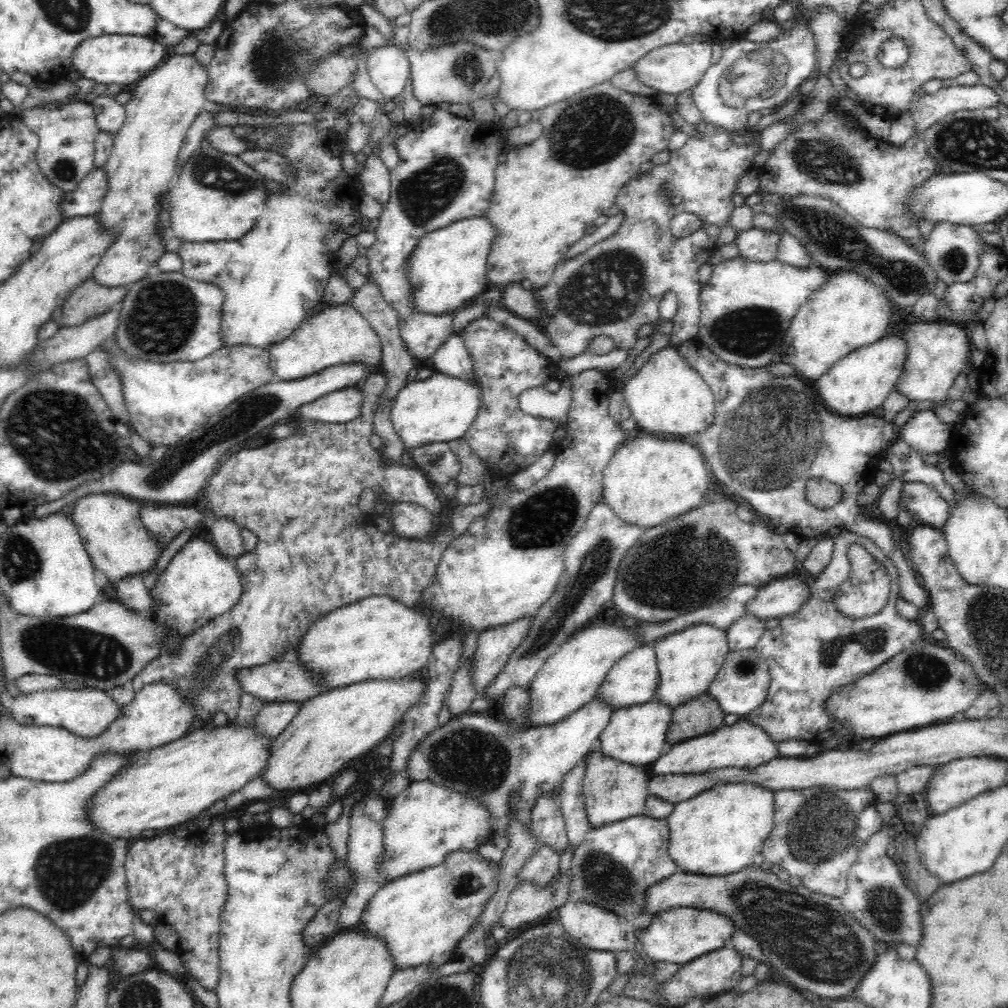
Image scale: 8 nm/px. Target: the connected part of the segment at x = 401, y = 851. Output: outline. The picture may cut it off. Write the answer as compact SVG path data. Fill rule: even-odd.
M412 781L408 788L393 798L383 820L382 847L384 847L384 854L382 854L382 864L378 866L380 867L378 873L382 875L384 884L401 876L440 864L452 851L474 851L481 844L490 842L489 837L493 829L490 827L490 817L488 816L490 816L490 811L476 797L470 797L466 793L454 791L450 787L444 787L432 781Z

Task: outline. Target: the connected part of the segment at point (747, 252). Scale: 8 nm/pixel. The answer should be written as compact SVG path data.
M750 227L748 230L738 232L734 240L740 256L758 262L770 262L778 256L779 230L764 230Z

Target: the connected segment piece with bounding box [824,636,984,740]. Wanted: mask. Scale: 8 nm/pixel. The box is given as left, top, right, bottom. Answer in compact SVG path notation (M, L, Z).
M920 638L913 643L907 643L902 652L894 658L886 660L870 674L854 680L844 689L836 691L824 704L824 709L832 715L833 720L850 729L851 734L862 739L881 739L902 731L912 731L930 725L936 725L948 720L958 712L965 712L975 699L984 691L972 667L964 658L958 656L950 647L931 644Z

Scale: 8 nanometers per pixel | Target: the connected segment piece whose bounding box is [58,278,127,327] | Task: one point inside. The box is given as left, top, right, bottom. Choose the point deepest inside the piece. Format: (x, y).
(90, 299)

